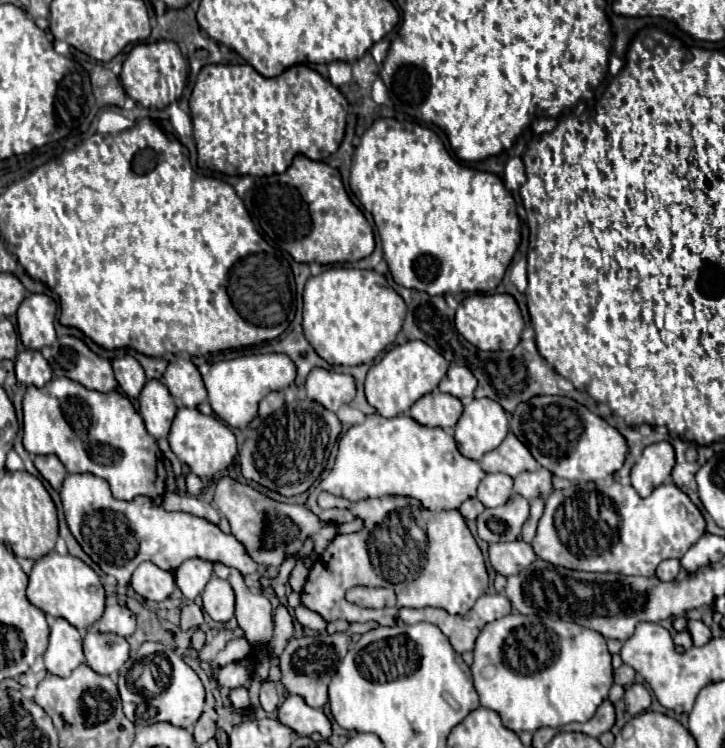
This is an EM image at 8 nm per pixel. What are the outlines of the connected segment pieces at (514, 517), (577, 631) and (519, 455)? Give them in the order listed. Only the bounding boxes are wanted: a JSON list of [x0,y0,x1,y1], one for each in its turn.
[[478,494,530,542],[472,614,614,732],[480,434,540,478]]

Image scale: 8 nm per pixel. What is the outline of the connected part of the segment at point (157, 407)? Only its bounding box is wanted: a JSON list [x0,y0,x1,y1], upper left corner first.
[140,380,176,438]

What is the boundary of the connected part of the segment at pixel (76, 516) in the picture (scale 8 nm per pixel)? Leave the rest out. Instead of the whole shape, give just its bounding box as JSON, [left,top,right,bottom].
[60,474,258,586]

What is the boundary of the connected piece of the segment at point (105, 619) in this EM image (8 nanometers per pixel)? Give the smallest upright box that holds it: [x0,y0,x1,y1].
[96,606,136,638]

